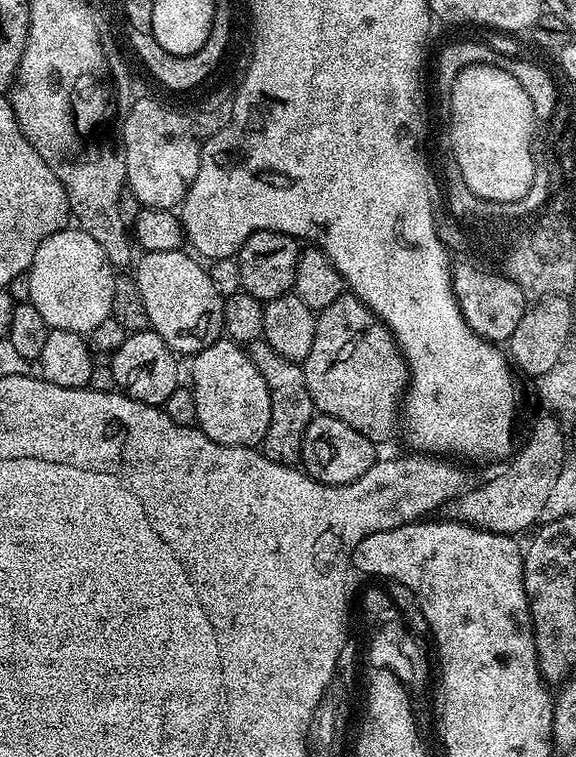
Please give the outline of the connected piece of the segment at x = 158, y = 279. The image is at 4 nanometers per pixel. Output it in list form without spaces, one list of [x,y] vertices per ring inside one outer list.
[[[144,252],[141,260],[139,257],[135,261],[134,279],[138,290],[142,290],[142,302],[146,302],[151,331],[157,332],[166,346],[170,346],[181,357],[193,357],[197,352],[206,350],[206,346],[210,346],[215,340],[221,339],[224,332],[224,297],[218,294],[218,290],[214,290],[214,282],[210,282],[207,267],[195,255],[185,252]]]

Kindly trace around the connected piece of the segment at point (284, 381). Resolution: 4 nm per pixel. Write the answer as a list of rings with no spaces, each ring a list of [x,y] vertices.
[[[263,338],[246,345],[248,357],[258,366],[262,378],[266,378],[266,386],[270,390],[270,430],[266,434],[262,451],[266,458],[279,464],[300,464],[302,454],[302,438],[306,434],[306,426],[310,426],[314,415],[310,390],[306,390],[306,374],[303,367],[295,360],[282,358],[270,342]]]

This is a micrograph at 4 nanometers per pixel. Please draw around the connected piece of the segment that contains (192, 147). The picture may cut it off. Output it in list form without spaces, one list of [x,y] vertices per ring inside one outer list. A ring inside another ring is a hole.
[[[151,103],[135,105],[127,126],[126,186],[140,199],[143,207],[175,209],[194,182],[194,174],[198,174],[202,144],[192,143],[185,118],[164,112],[163,108]]]

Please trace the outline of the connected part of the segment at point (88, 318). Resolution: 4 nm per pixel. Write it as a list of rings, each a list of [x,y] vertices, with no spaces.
[[[65,228],[55,232],[41,242],[34,254],[32,264],[27,272],[30,282],[30,300],[38,314],[45,319],[49,329],[70,330],[86,336],[99,323],[111,317],[113,306],[113,282],[115,269],[106,258],[98,242],[79,228]]]

